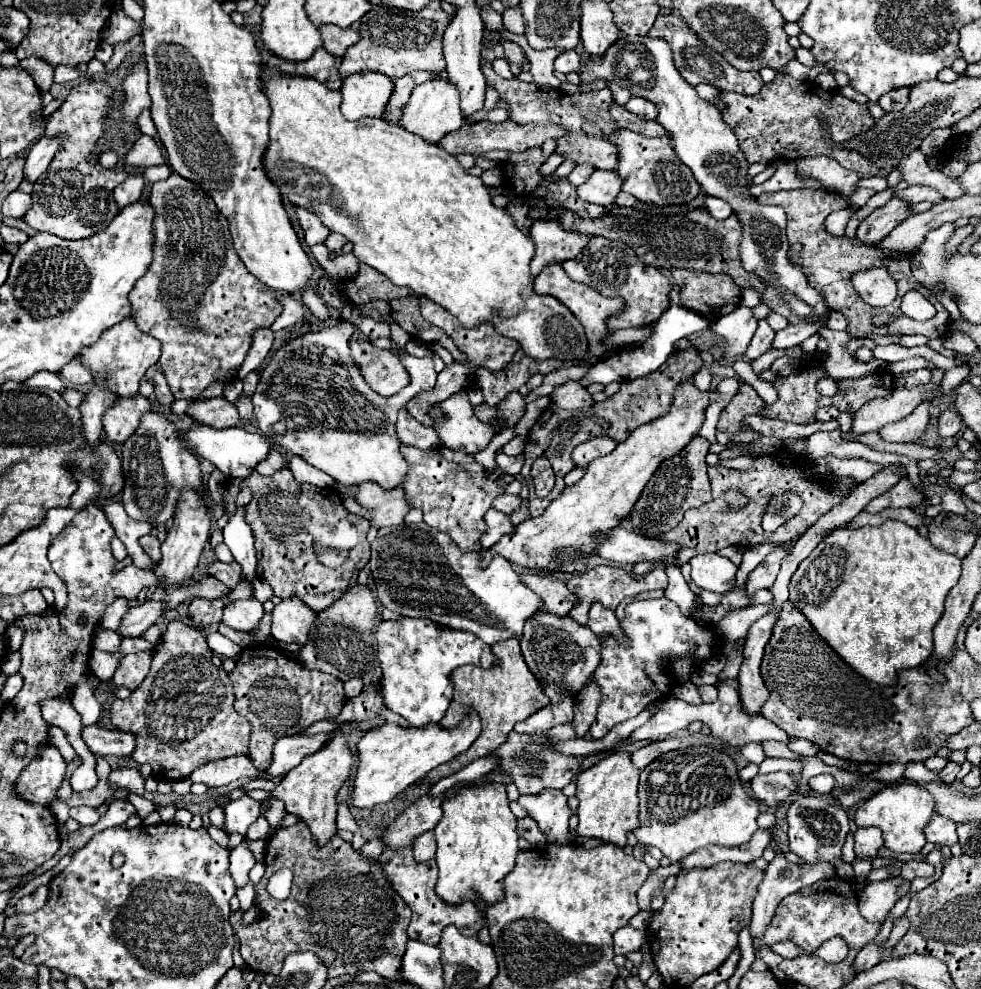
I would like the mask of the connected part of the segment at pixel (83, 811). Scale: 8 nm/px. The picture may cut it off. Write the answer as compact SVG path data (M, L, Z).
M79 806L79 808L73 808L73 810L71 810L71 818L77 820L81 826L87 826L87 824L95 824L101 816L99 816L93 808Z

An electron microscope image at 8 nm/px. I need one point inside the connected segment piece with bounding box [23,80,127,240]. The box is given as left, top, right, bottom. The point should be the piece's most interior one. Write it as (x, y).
(73, 200)

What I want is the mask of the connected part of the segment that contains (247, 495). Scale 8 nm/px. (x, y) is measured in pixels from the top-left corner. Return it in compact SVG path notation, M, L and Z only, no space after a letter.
M241 488L235 498L235 514L229 518L227 526L223 528L223 542L231 550L233 558L241 564L243 576L247 580L255 580L255 548L253 548L253 532L245 522L245 506L251 502L253 492L249 488Z

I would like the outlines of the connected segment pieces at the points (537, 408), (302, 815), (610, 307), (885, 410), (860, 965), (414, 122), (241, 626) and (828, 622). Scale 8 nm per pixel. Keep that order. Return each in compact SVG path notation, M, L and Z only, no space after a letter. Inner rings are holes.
M548 396L538 398L537 400L527 404L526 411L521 420L515 426L515 432L517 435L526 436L529 430L533 427L533 424L537 422L539 416L543 413L551 403Z
M335 730L335 732L331 732L331 740L327 742L325 748L307 756L297 768L287 772L283 782L271 792L271 796L283 800L287 814L293 814L307 824L317 846L327 844L337 834L337 824L335 824L337 792L343 786L343 782L349 778L351 764L353 764L353 754L347 746L347 740L341 730Z
M559 262L547 264L547 266L541 270L541 274L535 278L535 292L537 292L537 294L551 294L551 296L555 296L557 300L561 300L561 302L575 314L575 318L577 318L577 320L583 324L583 328L585 328L585 334L587 334L587 340L589 340L589 352L591 352L595 358L601 358L603 354L609 352L609 346L605 344L605 338L611 334L611 332L607 330L607 320L625 308L625 300L623 300L623 298L605 298L605 296L601 296L599 292L595 292L593 288L583 286L583 284L579 284L579 282L573 282L573 280L565 274L565 270L563 270L563 266L561 266Z
M935 368L931 370L931 384L927 384L927 388L899 386L893 390L891 396L877 398L863 404L853 414L853 432L855 434L865 434L871 430L879 432L885 424L891 424L909 416L925 398L927 400L935 398L935 390L941 384L943 374L945 372L941 368Z
M869 944L869 946L865 946L865 948L857 954L857 958L855 958L855 962L853 962L853 968L855 968L857 972L863 972L863 970L867 970L867 968L873 968L879 960L881 960L881 948L879 948L879 944Z
M435 74L435 80L415 86L415 92L411 94L409 102L403 108L399 126L403 126L407 132L421 136L429 144L439 144L439 140L447 132L455 132L459 126L463 126L463 116L459 108L459 92L445 78L445 74Z
M255 598L251 600L237 600L231 602L225 610L223 610L223 618L221 622L233 630L251 634L257 630L259 622L263 618L263 604Z
M887 520L881 526L839 528L799 564L789 584L789 602L799 606L799 612L807 616L815 632L855 672L875 684L895 686L899 670L917 668L929 658L933 626L943 614L945 596L959 580L959 564L957 556L933 548L929 538L899 520Z

